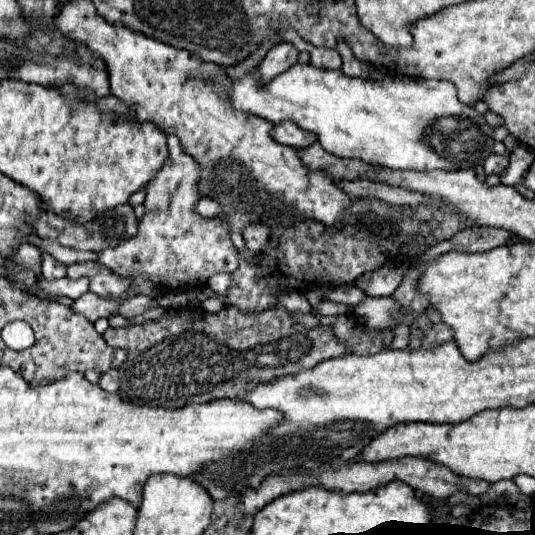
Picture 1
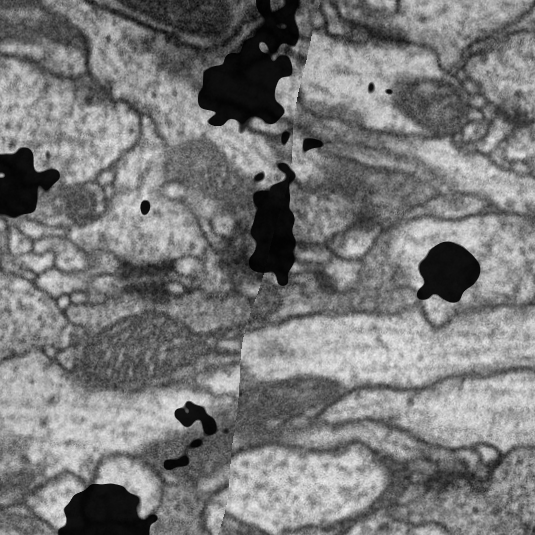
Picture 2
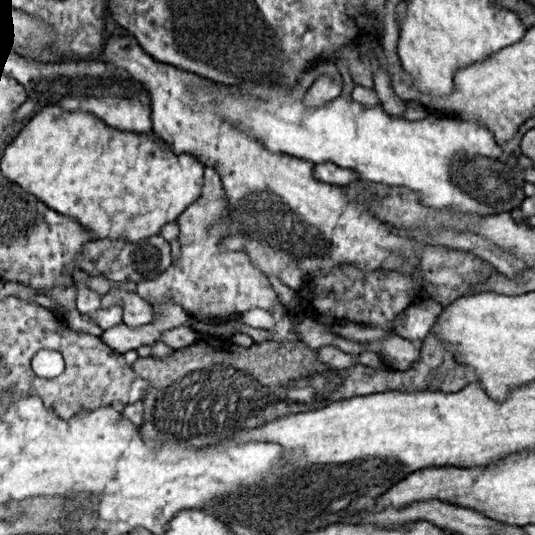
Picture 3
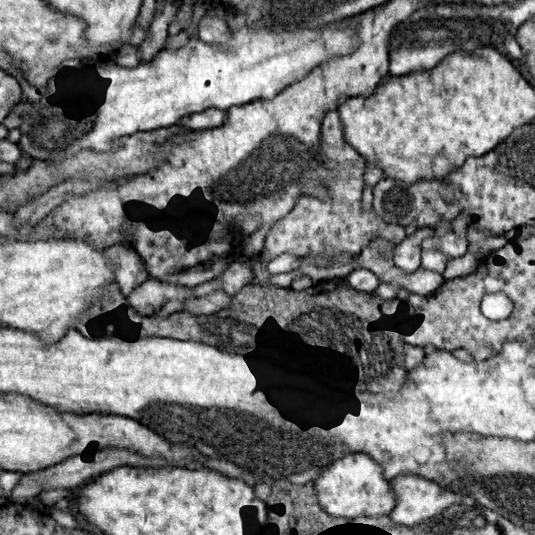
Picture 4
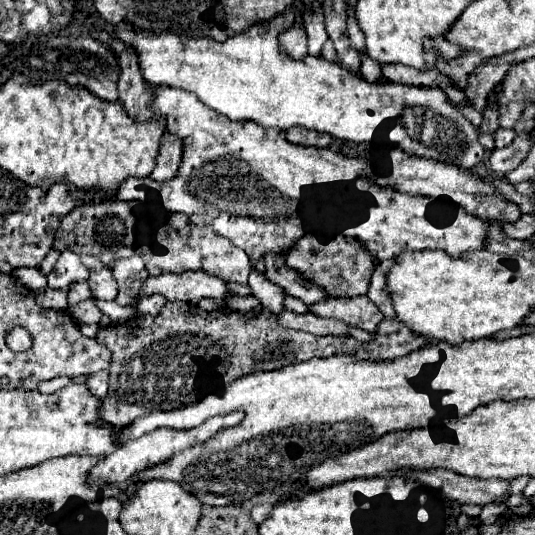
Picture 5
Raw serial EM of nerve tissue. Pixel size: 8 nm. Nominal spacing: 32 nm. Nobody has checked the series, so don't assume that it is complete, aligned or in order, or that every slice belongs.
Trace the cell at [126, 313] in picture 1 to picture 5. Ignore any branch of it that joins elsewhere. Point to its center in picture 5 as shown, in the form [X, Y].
[150, 306]

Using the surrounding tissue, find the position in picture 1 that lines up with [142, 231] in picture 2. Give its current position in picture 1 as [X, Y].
[175, 250]

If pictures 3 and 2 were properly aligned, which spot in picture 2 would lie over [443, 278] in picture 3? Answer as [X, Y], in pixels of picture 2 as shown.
[384, 200]

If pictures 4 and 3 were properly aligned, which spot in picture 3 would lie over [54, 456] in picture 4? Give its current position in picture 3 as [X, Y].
[492, 509]

